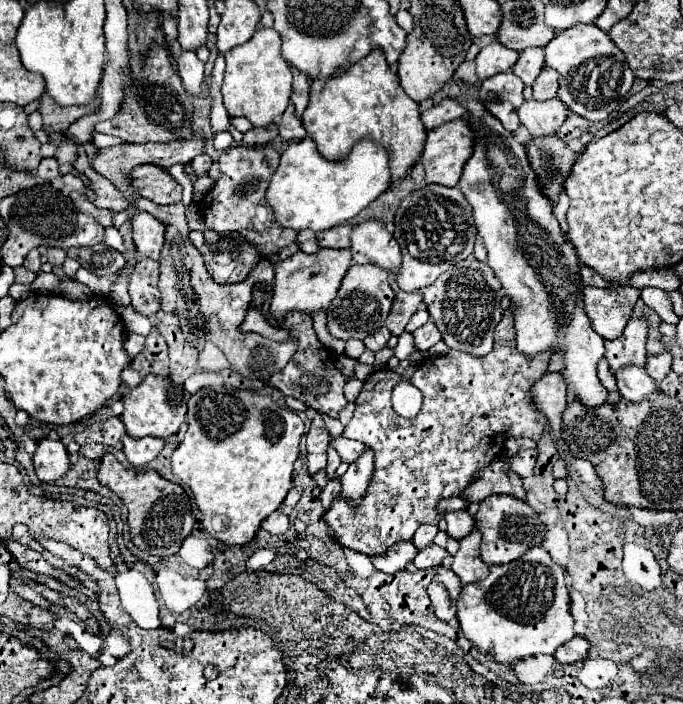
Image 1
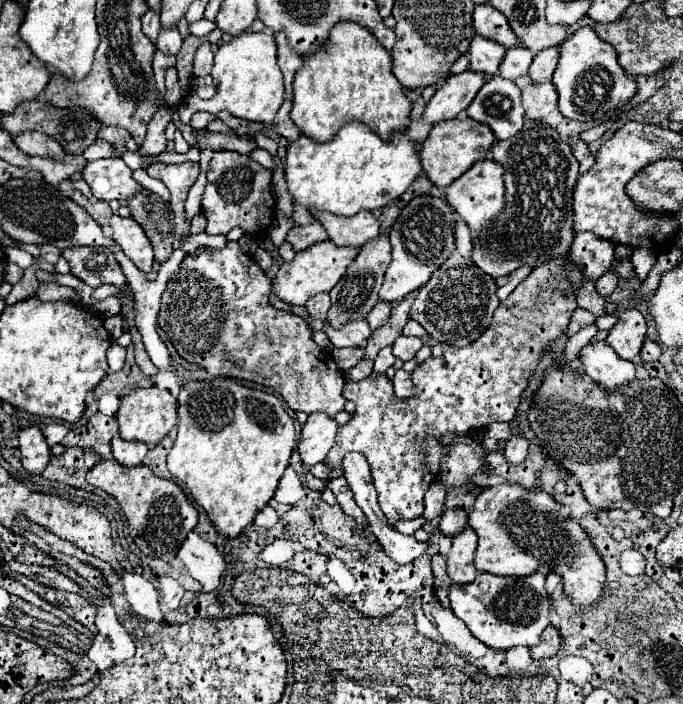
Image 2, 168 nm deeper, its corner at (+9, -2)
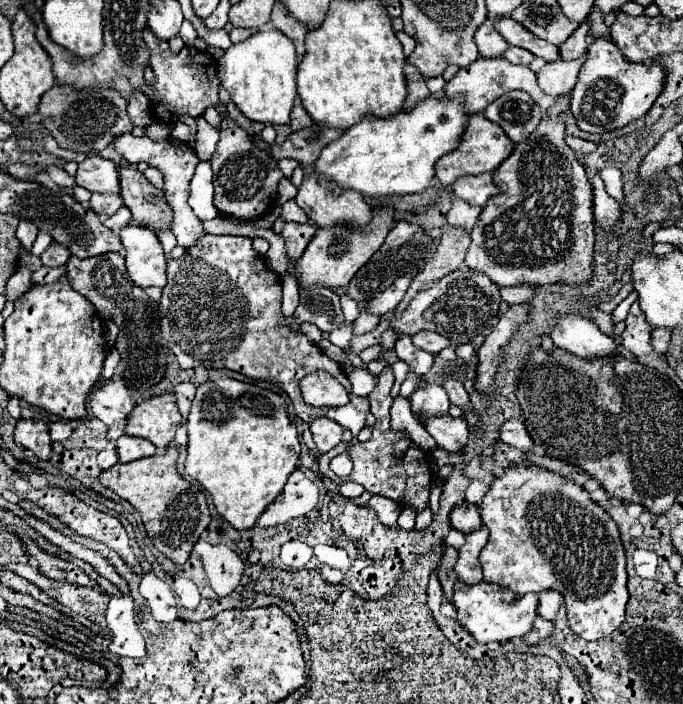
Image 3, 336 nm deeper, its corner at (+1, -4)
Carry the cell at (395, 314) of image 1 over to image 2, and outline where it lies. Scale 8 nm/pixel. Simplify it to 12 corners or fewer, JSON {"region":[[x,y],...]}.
{"region":[[379,300],[365,316],[371,330],[387,322],[393,304]]}

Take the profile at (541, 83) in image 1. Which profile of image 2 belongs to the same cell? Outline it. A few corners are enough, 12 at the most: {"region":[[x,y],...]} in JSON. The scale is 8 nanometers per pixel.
{"region":[[557,46],[541,50],[529,68],[533,82],[553,76],[559,62]]}

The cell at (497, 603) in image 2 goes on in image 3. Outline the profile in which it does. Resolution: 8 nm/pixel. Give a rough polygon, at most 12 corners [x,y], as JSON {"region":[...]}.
{"region":[[457,580],[459,622],[481,644],[531,632],[539,594]]}

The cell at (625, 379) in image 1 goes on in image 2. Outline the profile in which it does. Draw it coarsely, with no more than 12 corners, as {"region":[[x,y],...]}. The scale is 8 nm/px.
{"region":[[589,342],[577,354],[585,372],[615,390],[635,380],[635,364],[607,342]]}

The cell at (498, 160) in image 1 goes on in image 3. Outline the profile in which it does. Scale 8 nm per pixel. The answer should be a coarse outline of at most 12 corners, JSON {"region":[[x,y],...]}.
{"region":[[493,174],[469,176],[451,186],[471,206],[485,208],[501,188]]}

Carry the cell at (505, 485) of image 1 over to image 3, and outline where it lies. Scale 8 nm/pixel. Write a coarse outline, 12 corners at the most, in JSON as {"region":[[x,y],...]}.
{"region":[[451,416],[423,424],[439,450],[455,454],[467,446],[469,426]]}

